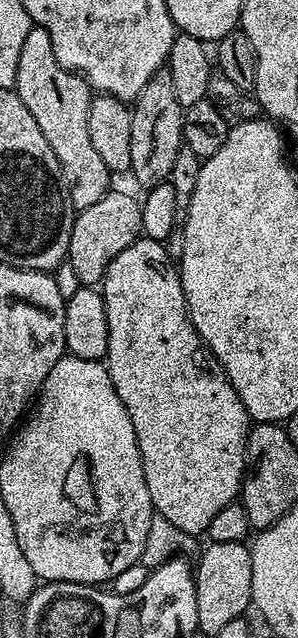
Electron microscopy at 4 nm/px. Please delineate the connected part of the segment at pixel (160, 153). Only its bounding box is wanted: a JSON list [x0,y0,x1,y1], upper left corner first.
[130,68,185,190]

